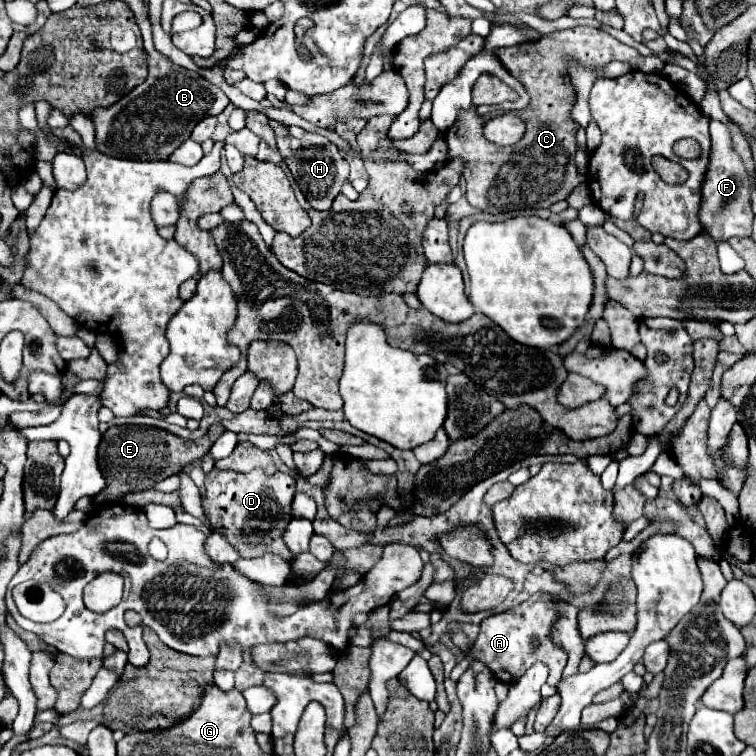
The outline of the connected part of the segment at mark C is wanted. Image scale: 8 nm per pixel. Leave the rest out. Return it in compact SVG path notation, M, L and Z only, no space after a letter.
M588 25L554 31L544 35L540 41L526 41L514 47L504 47L498 53L498 59L502 65L506 65L506 71L510 71L510 75L514 75L526 87L530 95L528 107L520 111L520 117L526 123L526 135L518 145L496 147L482 137L482 127L488 117L478 115L476 111L462 111L450 131L444 133L448 143L448 157L434 167L434 171L438 171L444 163L462 159L462 177L466 179L468 187L468 203L492 215L522 209L548 209L552 203L566 199L578 185L588 183L588 177L582 175L574 163L576 131L580 125L570 117L570 111L576 105L576 91L570 81L564 81L570 77L566 63L568 59L576 59L586 69L596 71L598 77L606 77L600 73L600 69L610 61L626 61L632 65L632 69L642 73L662 73L666 65L660 57L640 55L634 47L620 43L610 33Z

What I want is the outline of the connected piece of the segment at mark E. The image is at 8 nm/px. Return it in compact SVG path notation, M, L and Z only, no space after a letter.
M134 425L110 427L100 441L100 469L108 479L106 489L98 495L100 505L118 501L128 491L152 489L154 483L162 481L164 477L180 473L188 463L204 457L216 443L218 435L222 435L222 431L224 431L222 425L212 425L204 437L196 441L184 441L168 431L152 427L134 427Z

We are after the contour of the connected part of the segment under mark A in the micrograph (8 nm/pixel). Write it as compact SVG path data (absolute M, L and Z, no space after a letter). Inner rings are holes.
M534 593L528 601L512 607L510 611L490 615L488 619L484 619L480 623L480 633L478 633L472 653L470 653L472 659L480 659L484 665L488 665L492 669L492 673L500 681L504 681L508 685L518 681L524 675L524 671L528 671L536 661L542 661L550 667L550 685L556 685L562 677L568 655L558 643L550 641L546 635L550 635L552 625L560 617L560 609L556 607L556 603L562 599L564 597L556 597L550 593ZM532 637L540 639L540 647L536 651L530 645Z

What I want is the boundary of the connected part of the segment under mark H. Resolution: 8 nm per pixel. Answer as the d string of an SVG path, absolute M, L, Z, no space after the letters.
M334 143L298 149L294 155L284 157L284 163L288 165L290 173L294 175L296 185L300 187L300 191L304 193L304 197L308 199L312 209L318 209L318 211L324 211L332 205L332 201L340 193L342 183L348 179L348 171L350 171L348 161L342 157L342 153L338 151L338 147Z

